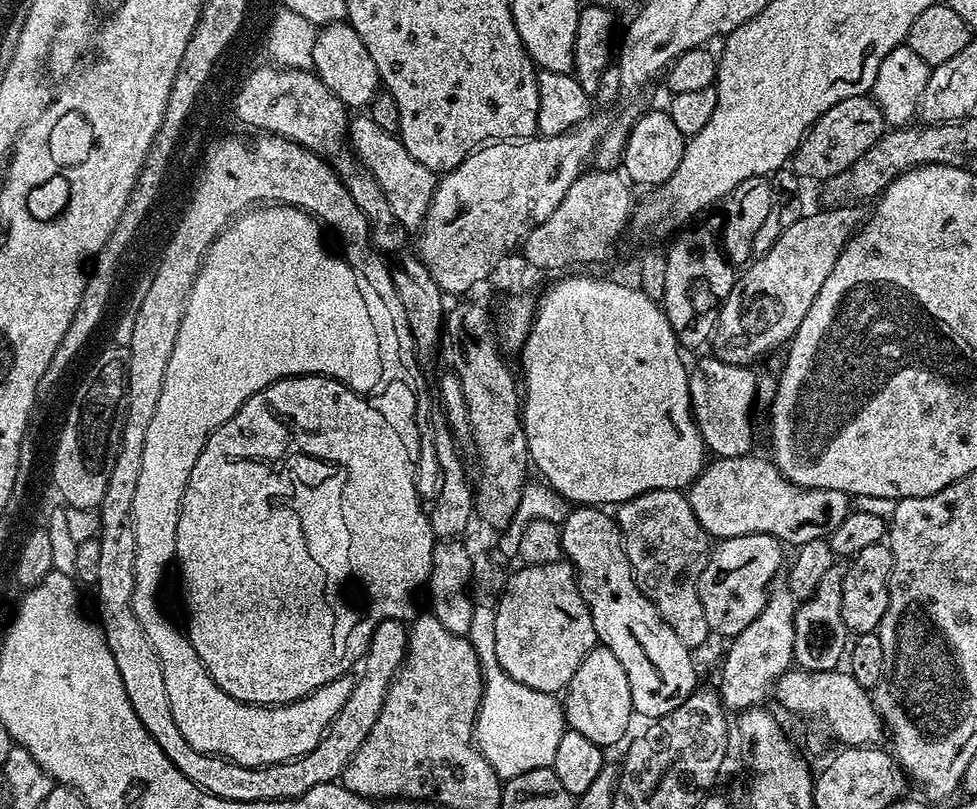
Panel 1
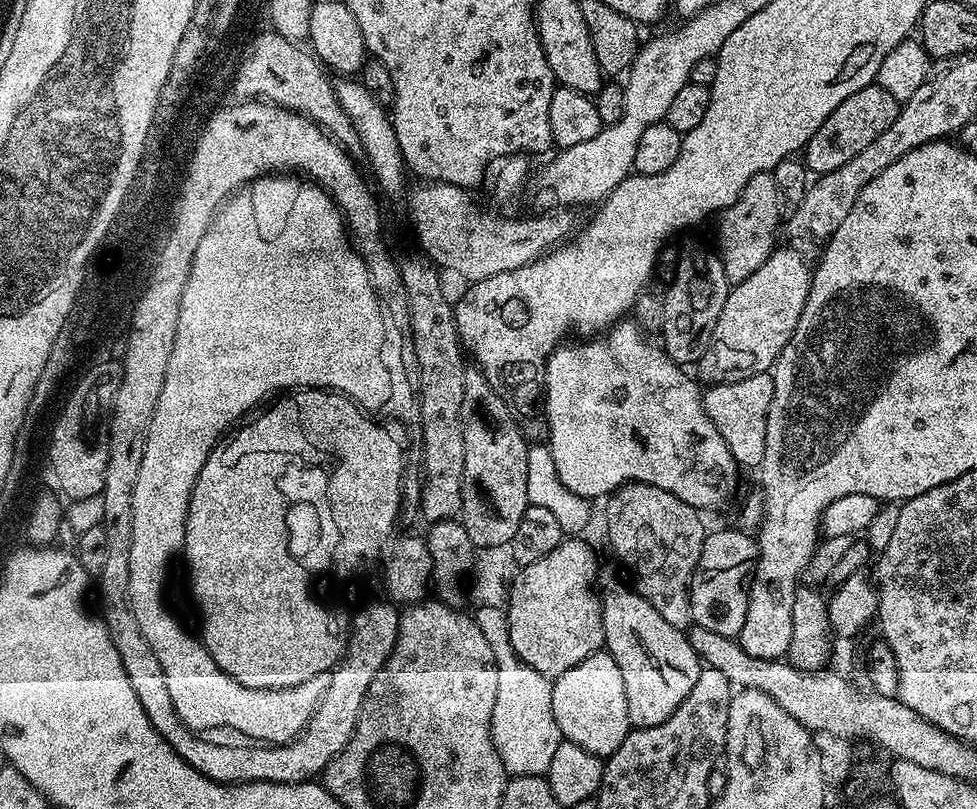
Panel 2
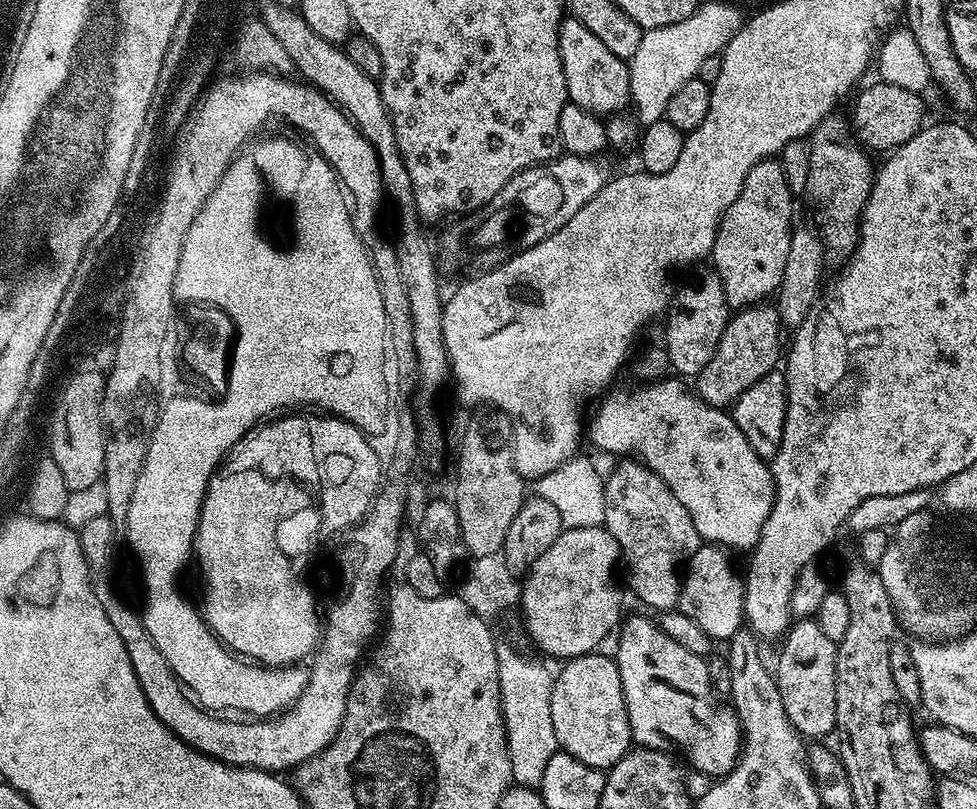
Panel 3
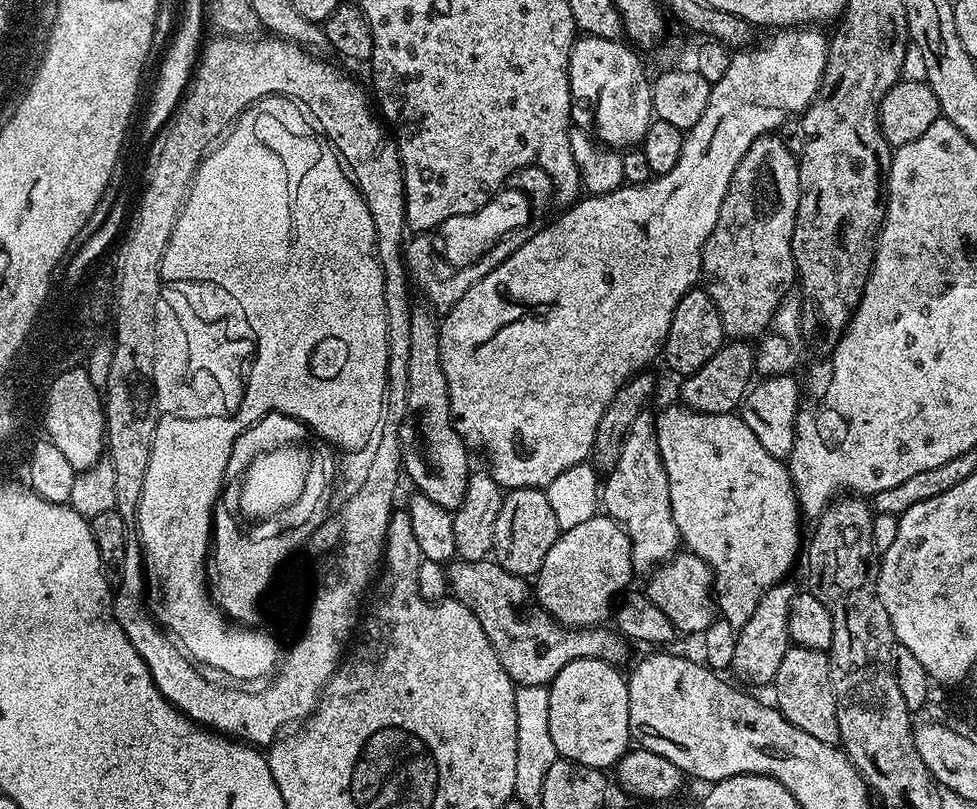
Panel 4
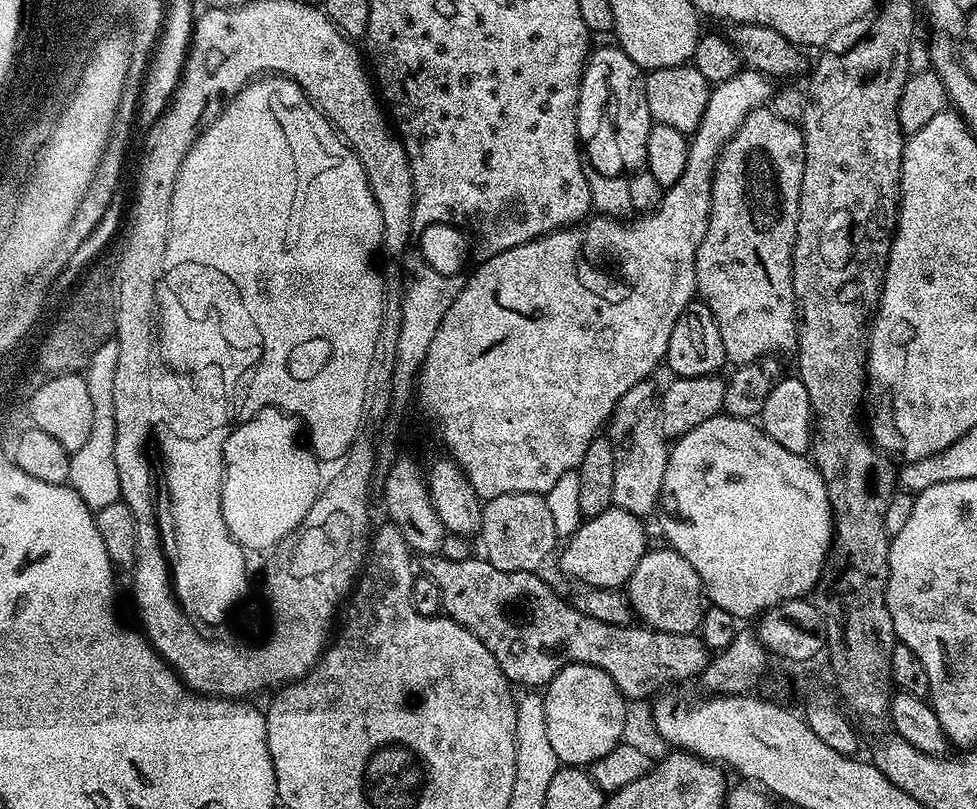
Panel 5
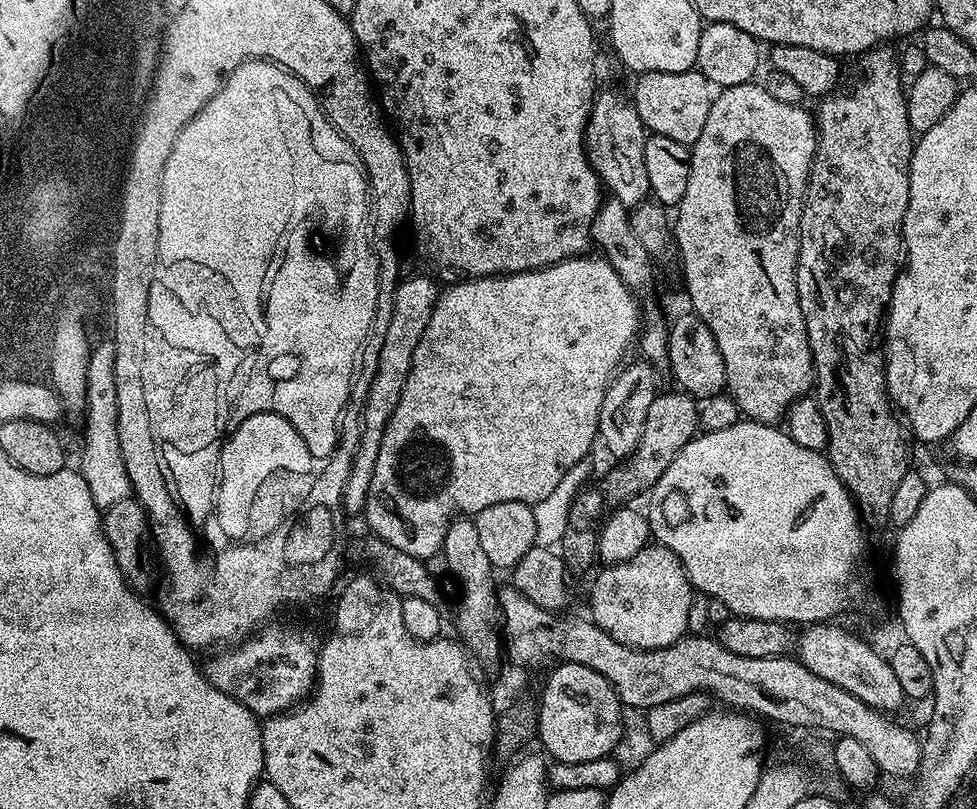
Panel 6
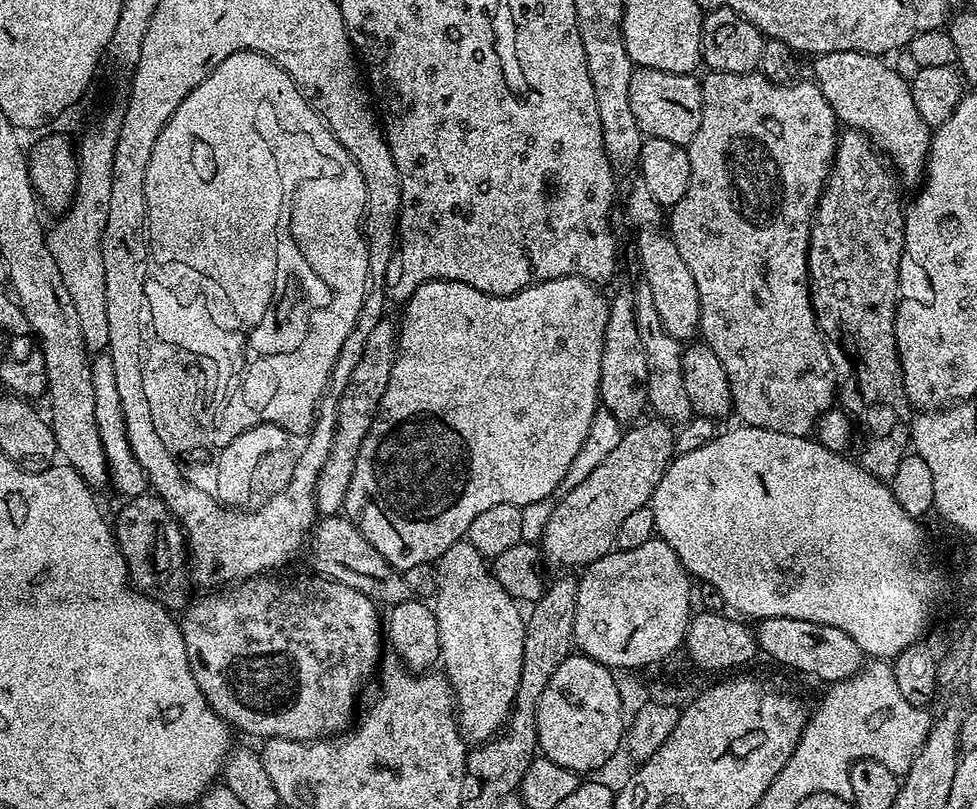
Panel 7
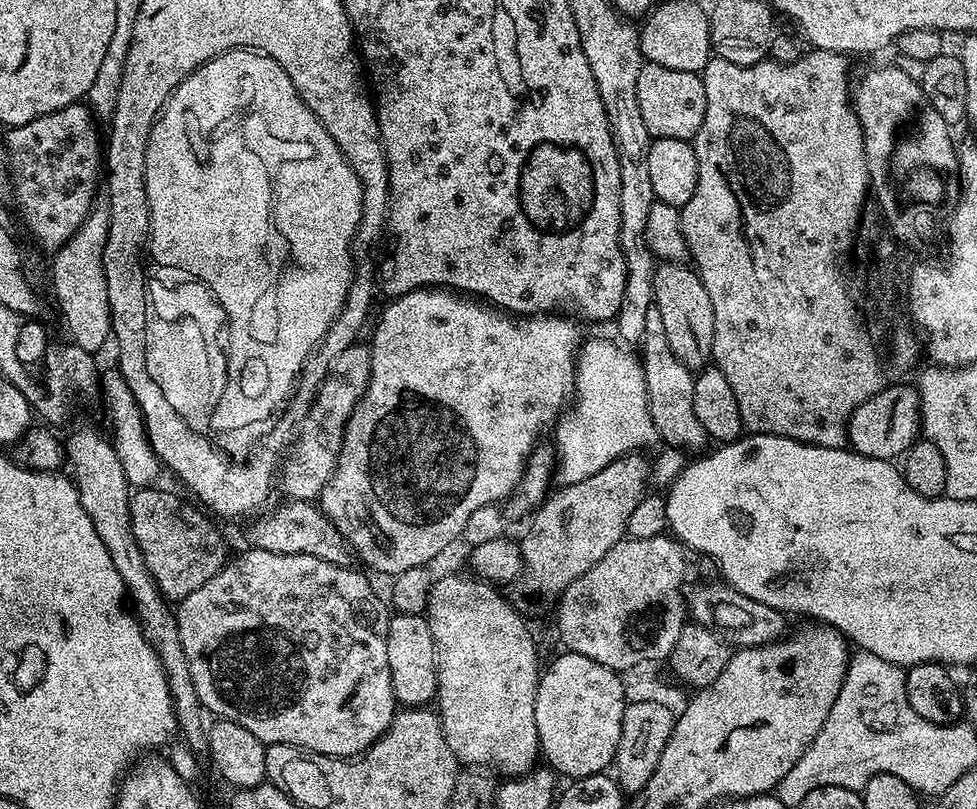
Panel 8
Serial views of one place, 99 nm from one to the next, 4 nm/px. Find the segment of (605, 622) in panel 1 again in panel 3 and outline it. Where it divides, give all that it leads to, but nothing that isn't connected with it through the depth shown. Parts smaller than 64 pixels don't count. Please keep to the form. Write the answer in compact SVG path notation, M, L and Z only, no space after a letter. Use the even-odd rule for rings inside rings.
M632 616L623 621L618 628L620 641L616 644L614 659L618 674L622 678L622 694L626 702L628 725L633 741L642 748L667 749L668 740L686 749L691 767L704 772L711 778L721 778L740 758L742 731L736 711L727 703L719 704L717 693L708 678L708 660L698 654L690 654L686 646L678 646L670 634L666 634L657 623L644 616Z

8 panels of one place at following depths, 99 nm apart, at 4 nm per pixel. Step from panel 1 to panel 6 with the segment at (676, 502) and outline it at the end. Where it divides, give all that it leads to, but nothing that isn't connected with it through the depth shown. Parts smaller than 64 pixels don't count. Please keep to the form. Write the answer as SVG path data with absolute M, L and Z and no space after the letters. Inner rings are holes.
M636 358L636 361L630 364L621 367L608 383L606 398L602 398L602 410L598 414L599 443L604 443L604 448L610 455L620 456L616 458L627 458L632 455L644 434L646 414L650 414L650 402L654 402L658 395L657 369L643 358Z

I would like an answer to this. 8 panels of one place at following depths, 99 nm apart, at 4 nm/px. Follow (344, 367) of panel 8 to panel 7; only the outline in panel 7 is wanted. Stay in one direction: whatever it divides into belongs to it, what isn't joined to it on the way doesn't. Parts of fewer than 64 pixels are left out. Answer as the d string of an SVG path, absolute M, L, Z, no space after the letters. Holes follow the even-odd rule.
M385 318L370 330L368 340L364 341L364 349L353 370L349 385L341 396L339 409L338 439L328 454L328 461L321 469L316 484L315 507L321 508L324 516L335 516L343 509L346 492L354 474L354 466L358 458L358 450L362 446L362 438L372 425L372 419L380 411L380 399L386 394L386 386L390 382L390 370L394 345L398 335L398 324L395 319Z

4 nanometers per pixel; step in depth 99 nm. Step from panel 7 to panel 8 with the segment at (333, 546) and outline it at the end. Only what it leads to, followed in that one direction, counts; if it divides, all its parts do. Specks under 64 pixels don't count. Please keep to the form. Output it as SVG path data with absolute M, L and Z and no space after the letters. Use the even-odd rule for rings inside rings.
M288 498L285 501L277 506L276 512L265 511L264 520L249 526L247 543L251 547L270 550L274 554L310 554L343 568L353 563L354 553L344 541L344 535L319 506L306 500Z

